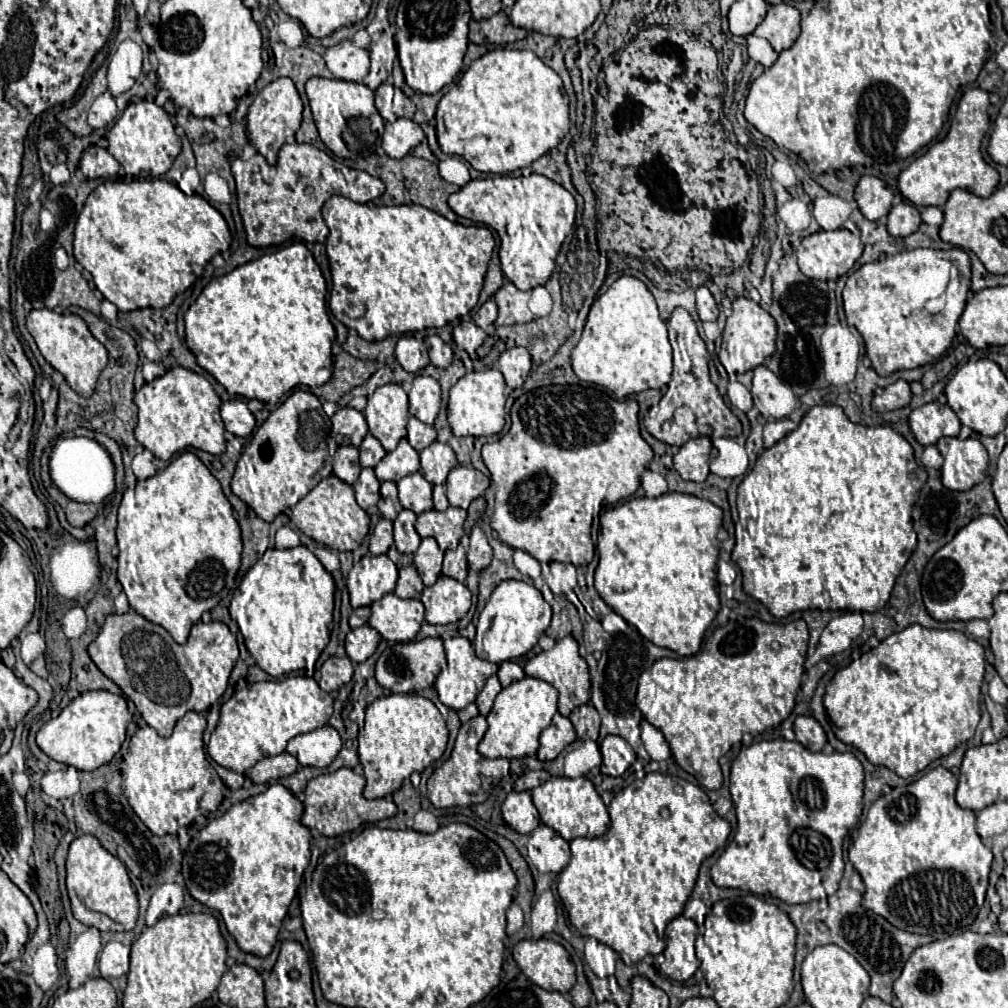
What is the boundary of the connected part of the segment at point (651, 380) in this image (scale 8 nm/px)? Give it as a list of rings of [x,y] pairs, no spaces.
[[[622,276],[596,298],[570,360],[580,380],[612,390],[618,400],[650,388],[666,388],[672,374],[672,348],[666,324],[658,316],[656,300],[644,282]]]

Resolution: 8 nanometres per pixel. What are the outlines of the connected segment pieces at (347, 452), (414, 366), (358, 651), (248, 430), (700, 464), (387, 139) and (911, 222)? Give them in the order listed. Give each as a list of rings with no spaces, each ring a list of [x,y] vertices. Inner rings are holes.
[[[342,446],[334,454],[334,476],[338,476],[346,484],[354,484],[360,474],[360,464],[358,464],[358,448],[352,446]]]
[[[402,336],[398,340],[398,344],[396,344],[396,360],[410,374],[418,374],[430,364],[428,350],[426,350],[424,342],[418,342],[412,336]]]
[[[366,624],[366,626],[350,630],[348,636],[346,636],[344,646],[346,646],[348,658],[352,662],[360,664],[360,662],[366,662],[366,658],[374,654],[378,642],[380,642],[380,634]]]
[[[230,400],[222,404],[220,414],[222,414],[224,428],[234,436],[250,436],[256,426],[256,420],[244,400]]]
[[[706,436],[688,440],[674,456],[676,472],[690,482],[704,482],[708,476],[708,458],[712,452],[712,442]]]
[[[400,118],[396,122],[386,124],[384,136],[382,136],[382,148],[392,158],[404,158],[422,140],[424,140],[422,128],[408,118]]]
[[[900,202],[900,204],[892,206],[892,210],[888,214],[888,220],[886,220],[886,228],[888,228],[890,236],[906,238],[906,236],[910,236],[912,232],[918,230],[920,222],[922,220],[920,220],[918,210],[912,204]]]

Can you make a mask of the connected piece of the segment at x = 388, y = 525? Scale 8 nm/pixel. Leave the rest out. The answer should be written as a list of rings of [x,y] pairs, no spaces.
[[[380,518],[380,522],[376,524],[376,528],[370,536],[370,552],[374,556],[386,554],[392,544],[394,544],[394,540],[392,540],[392,522]]]

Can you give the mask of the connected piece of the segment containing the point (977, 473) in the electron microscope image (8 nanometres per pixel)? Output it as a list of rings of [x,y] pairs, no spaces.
[[[940,438],[936,448],[944,458],[942,484],[950,490],[970,490],[984,480],[988,452],[976,438]]]

